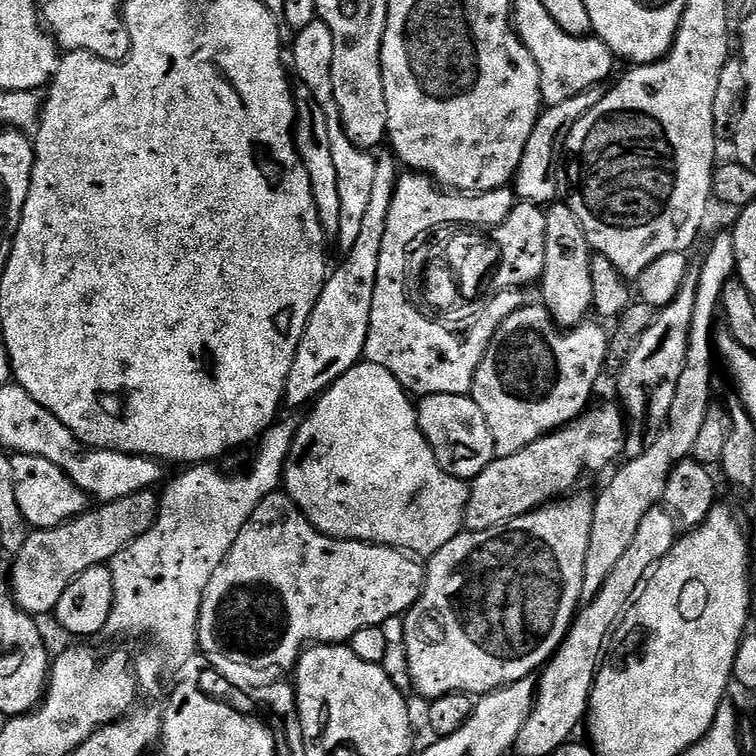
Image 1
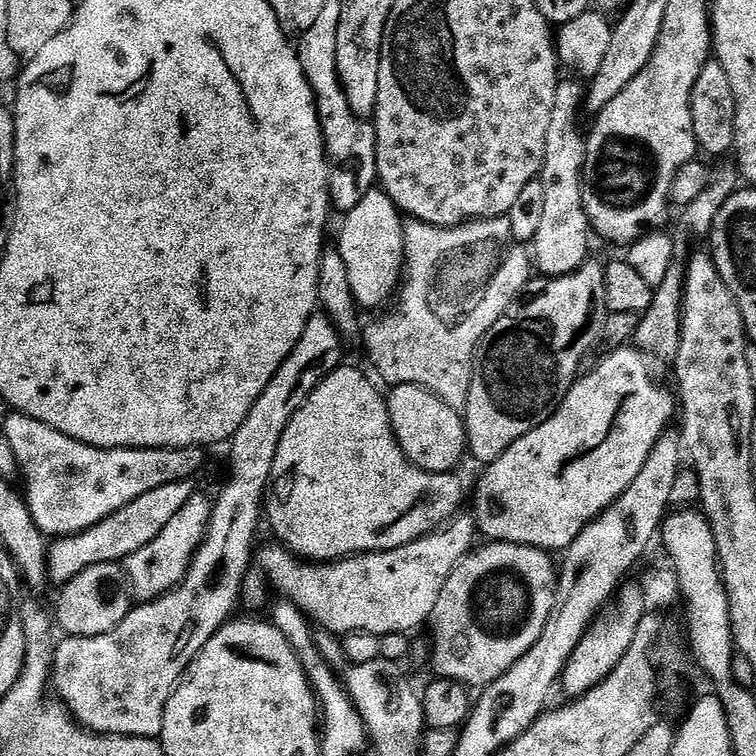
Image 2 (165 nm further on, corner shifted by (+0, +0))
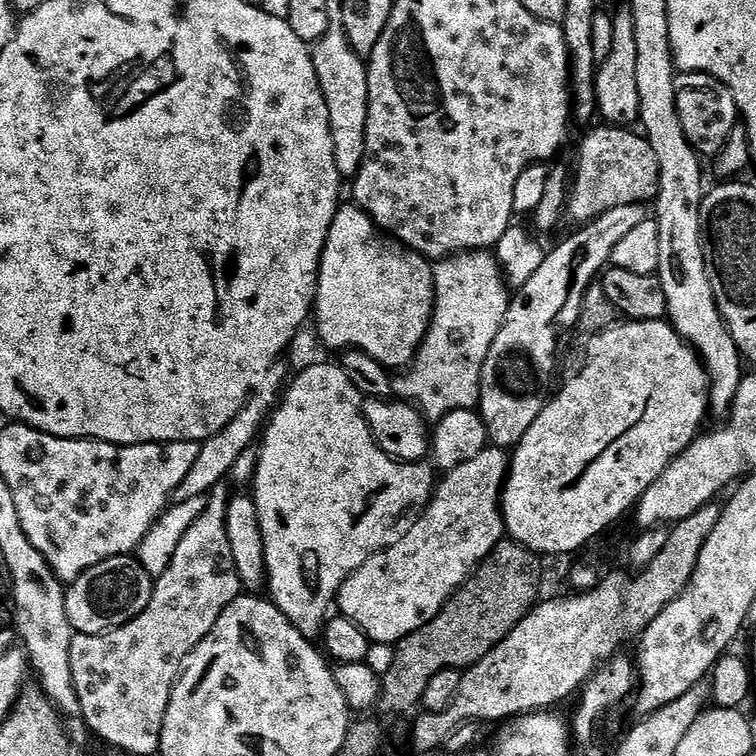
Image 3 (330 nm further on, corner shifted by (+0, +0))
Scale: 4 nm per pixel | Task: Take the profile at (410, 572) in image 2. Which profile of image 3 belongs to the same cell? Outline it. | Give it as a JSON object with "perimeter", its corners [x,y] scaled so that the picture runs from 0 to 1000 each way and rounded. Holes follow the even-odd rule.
{"perimeter":[[[647,590],[638,595],[638,601],[632,601],[632,606],[622,606],[622,611],[611,611],[611,616],[606,616],[601,623],[591,626],[578,639],[571,653],[571,663],[566,665],[566,671],[561,673],[561,679],[553,685],[553,690],[548,690],[548,696],[542,696],[542,701],[537,701],[534,710],[526,717],[521,717],[521,722],[508,725],[500,733],[491,735],[480,749],[474,754],[468,754],[455,766],[455,772],[450,776],[447,790],[448,813],[456,815],[463,823],[468,823],[468,828],[479,832],[493,852],[516,852],[522,854],[529,848],[536,847],[542,839],[548,839],[548,833],[563,828],[563,823],[569,823],[569,817],[578,815],[589,796],[612,775],[620,762],[628,758],[632,747],[651,731],[653,722],[668,713],[669,700],[667,697],[667,679],[664,676],[664,652],[667,649],[667,639],[672,634],[673,615],[675,603],[668,594]]]}

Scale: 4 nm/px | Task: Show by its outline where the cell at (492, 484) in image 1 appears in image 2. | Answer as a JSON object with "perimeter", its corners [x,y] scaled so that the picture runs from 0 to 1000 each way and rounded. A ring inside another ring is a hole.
{"perimeter":[[[840,458],[819,460],[804,471],[794,471],[791,479],[794,483],[784,492],[774,491],[763,501],[749,521],[743,537],[738,537],[738,542],[729,553],[717,558],[717,563],[701,569],[701,574],[685,579],[685,585],[680,585],[680,590],[675,590],[675,595],[669,595],[669,601],[664,601],[664,606],[659,606],[652,614],[647,614],[639,620],[640,631],[636,632],[635,642],[630,646],[630,677],[627,676],[630,697],[636,710],[644,712],[647,716],[663,714],[676,720],[706,722],[720,726],[726,733],[735,733],[735,729],[739,731],[742,728],[749,728],[759,717],[759,712],[765,712],[765,706],[770,706],[770,701],[783,687],[800,677],[829,648],[833,638],[839,638],[839,632],[844,632],[844,622],[849,622],[849,616],[854,616],[854,606],[860,606],[860,595],[865,595],[869,585],[877,579],[880,571],[885,570],[888,561],[884,560],[888,558],[889,549],[892,549],[890,556],[896,549],[896,525],[892,522],[890,515],[888,519],[886,515],[877,513],[870,504],[862,503],[862,492],[857,488],[856,481],[858,478],[854,475],[853,467]]]}

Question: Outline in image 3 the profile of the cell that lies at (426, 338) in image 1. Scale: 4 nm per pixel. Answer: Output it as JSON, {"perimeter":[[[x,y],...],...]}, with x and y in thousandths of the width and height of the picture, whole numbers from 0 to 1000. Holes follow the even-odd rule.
{"perimeter":[[[649,332],[610,333],[607,339],[593,339],[571,356],[577,380],[577,403],[571,406],[571,425],[561,444],[550,474],[519,504],[519,517],[530,530],[552,540],[562,557],[575,558],[601,542],[628,541],[635,532],[635,501],[643,468],[659,447],[659,437],[672,419],[675,381],[661,357],[661,349]]]}

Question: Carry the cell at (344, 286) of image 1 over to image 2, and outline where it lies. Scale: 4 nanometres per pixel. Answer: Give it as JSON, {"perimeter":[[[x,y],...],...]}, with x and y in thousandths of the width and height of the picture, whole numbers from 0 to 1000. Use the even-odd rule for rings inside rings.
{"perimeter":[[[415,415],[410,421],[405,437],[399,437],[399,447],[394,447],[394,458],[389,458],[389,463],[384,463],[378,479],[373,479],[373,484],[368,484],[368,495],[362,495],[362,500],[357,500],[357,511],[352,511],[352,516],[347,516],[347,521],[336,532],[331,548],[325,548],[325,558],[320,558],[320,563],[315,563],[315,569],[307,575],[304,583],[304,591],[307,591],[307,594],[302,598],[302,608],[307,612],[307,626],[302,630],[302,642],[299,642],[287,656],[283,656],[280,684],[275,692],[270,716],[265,718],[265,725],[259,730],[259,737],[254,741],[253,749],[249,750],[249,757],[243,761],[242,770],[238,771],[234,778],[225,779],[220,787],[210,788],[208,794],[181,798],[175,808],[171,810],[169,816],[165,817],[149,836],[130,839],[128,841],[85,841],[83,845],[75,851],[74,878],[69,882],[69,899],[71,901],[73,919],[82,927],[85,935],[101,948],[102,958],[110,960],[115,967],[135,968],[140,974],[210,975],[212,967],[214,966],[214,955],[217,954],[217,940],[222,933],[224,923],[228,922],[228,914],[233,911],[234,905],[237,905],[239,897],[243,896],[245,886],[254,878],[255,870],[267,860],[267,854],[272,854],[272,849],[278,849],[278,844],[295,825],[308,819],[311,810],[307,808],[311,807],[312,798],[319,798],[325,763],[331,757],[328,746],[331,751],[336,741],[336,724],[333,725],[333,718],[339,714],[339,702],[343,701],[344,693],[347,698],[347,668],[352,660],[357,622],[362,622],[362,601],[368,601],[368,585],[373,585],[373,574],[378,569],[384,553],[389,553],[389,548],[402,536],[407,522],[414,519],[443,487],[451,485],[450,454],[452,454],[450,435],[439,427],[435,419],[427,415]]]}

